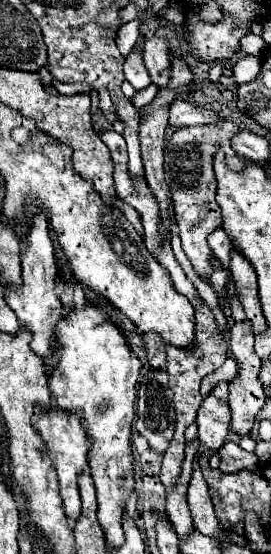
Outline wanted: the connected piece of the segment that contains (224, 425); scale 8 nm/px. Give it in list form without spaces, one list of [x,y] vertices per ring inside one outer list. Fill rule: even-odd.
[[[227,383],[217,385],[213,393],[203,399],[195,421],[199,427],[199,441],[205,443],[209,449],[219,451],[225,443],[231,421],[231,409],[227,403]]]

